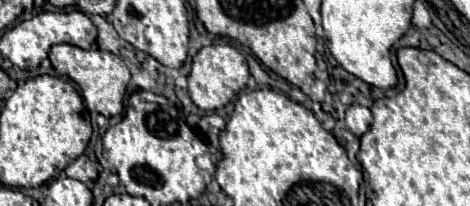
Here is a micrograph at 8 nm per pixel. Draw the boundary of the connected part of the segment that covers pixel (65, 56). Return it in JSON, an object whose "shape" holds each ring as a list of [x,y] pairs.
{"shape":[[[58,44],[58,46],[50,48],[48,58],[60,76],[68,76],[70,80],[74,80],[80,86],[80,92],[82,92],[84,102],[90,112],[98,112],[106,118],[112,118],[122,112],[126,86],[130,82],[130,70],[120,56],[116,56],[108,50],[98,50],[98,48],[96,50],[82,50],[78,46]]]}

